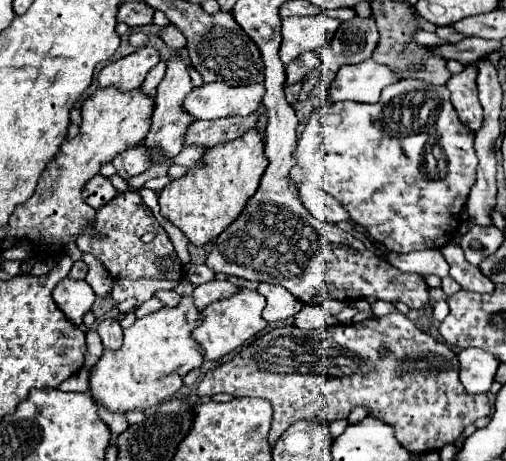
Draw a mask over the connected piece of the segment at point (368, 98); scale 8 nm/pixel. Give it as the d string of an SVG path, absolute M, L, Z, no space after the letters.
M370 58L360 66L342 66L330 86L330 92L334 102L354 100L374 104L380 98L382 88L398 80L400 78L392 68L378 64Z

